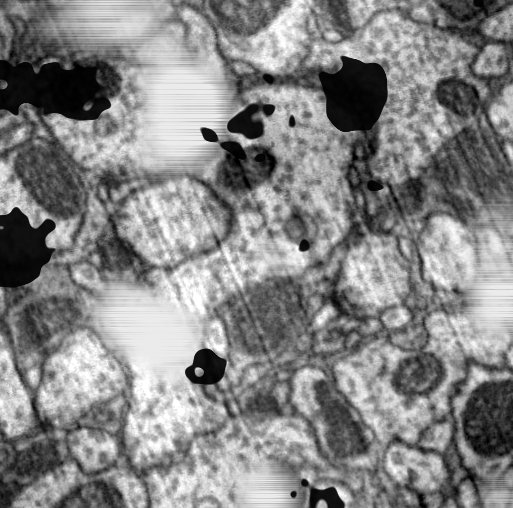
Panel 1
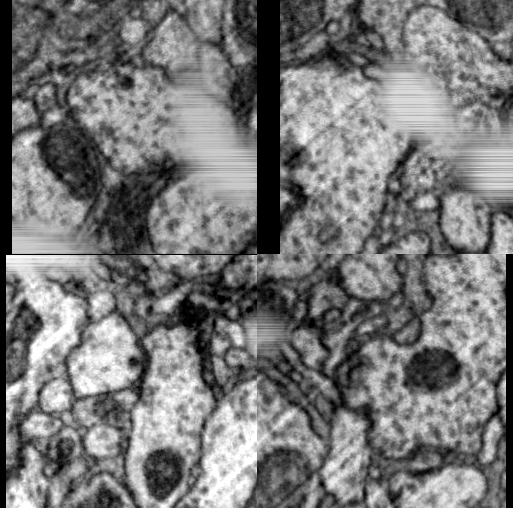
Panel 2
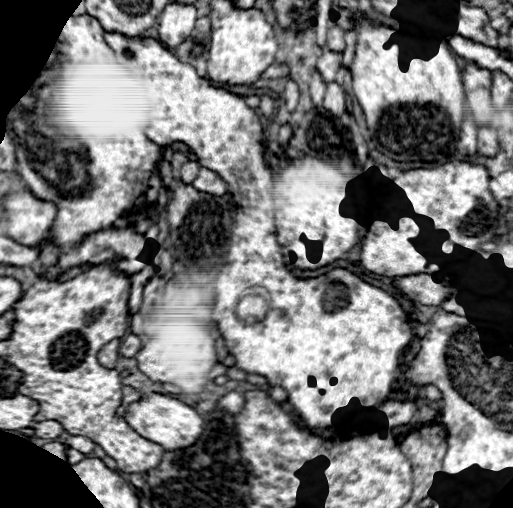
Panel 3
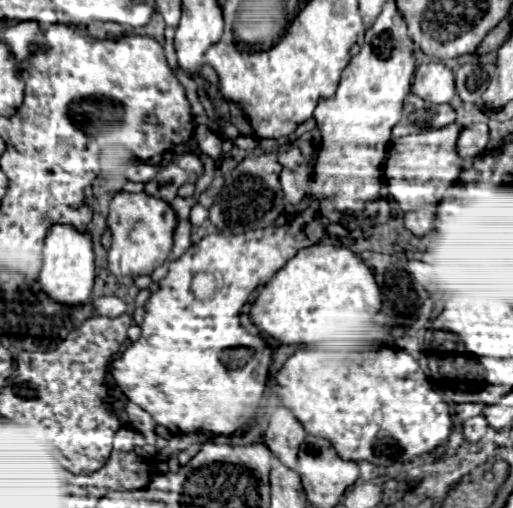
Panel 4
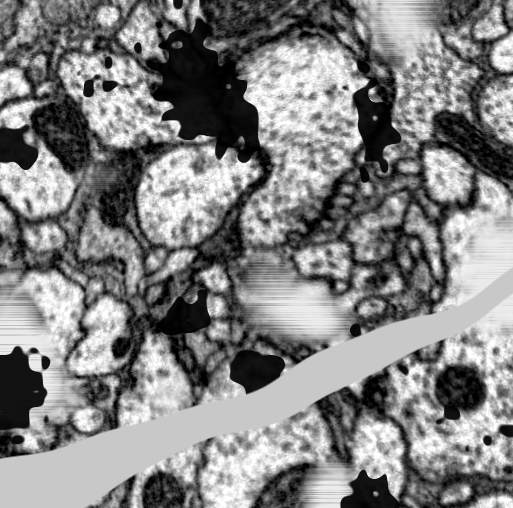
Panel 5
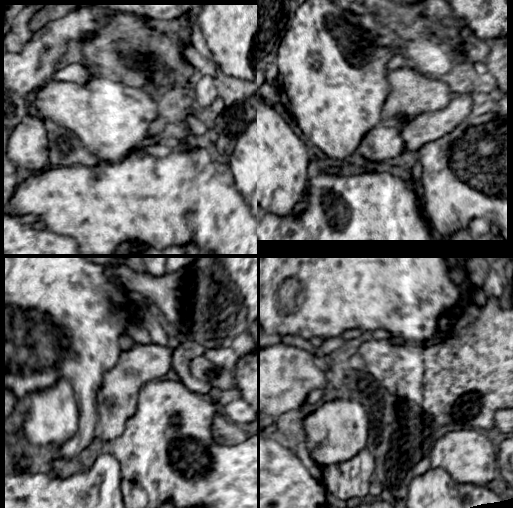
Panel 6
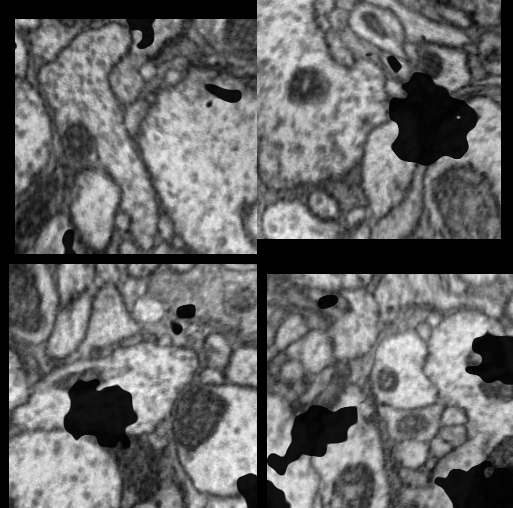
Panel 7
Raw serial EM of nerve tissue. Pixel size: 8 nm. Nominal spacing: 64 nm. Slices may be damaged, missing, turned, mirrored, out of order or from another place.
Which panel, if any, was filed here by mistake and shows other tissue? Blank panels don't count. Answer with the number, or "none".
none

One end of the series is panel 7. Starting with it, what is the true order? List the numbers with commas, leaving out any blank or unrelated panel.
7, 5, 2, 4, 3, 6, 1

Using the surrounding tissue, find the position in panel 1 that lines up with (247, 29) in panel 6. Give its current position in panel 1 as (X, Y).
(33, 202)

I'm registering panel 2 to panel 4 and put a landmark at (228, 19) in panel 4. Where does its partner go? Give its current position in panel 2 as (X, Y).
(313, 487)

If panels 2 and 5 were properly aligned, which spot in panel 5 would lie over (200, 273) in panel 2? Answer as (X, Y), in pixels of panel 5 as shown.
(183, 243)

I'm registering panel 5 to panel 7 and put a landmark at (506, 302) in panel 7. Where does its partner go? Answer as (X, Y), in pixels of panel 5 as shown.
(15, 262)

